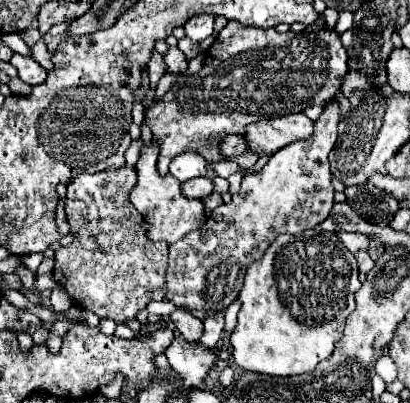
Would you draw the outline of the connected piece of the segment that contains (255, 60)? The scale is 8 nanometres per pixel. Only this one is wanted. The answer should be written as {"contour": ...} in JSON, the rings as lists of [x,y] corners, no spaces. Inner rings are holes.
{"contour":[[[231,20],[231,22],[217,34],[213,46],[211,46],[209,52],[207,52],[207,58],[205,58],[205,62],[203,62],[203,68],[201,68],[197,74],[179,76],[179,78],[175,80],[175,84],[169,88],[169,92],[167,92],[161,100],[153,102],[153,106],[145,112],[145,124],[151,128],[153,142],[157,142],[157,146],[159,146],[159,158],[157,158],[157,170],[159,170],[159,174],[165,176],[169,171],[169,162],[171,162],[177,154],[183,154],[183,152],[201,152],[201,156],[203,156],[207,162],[219,162],[219,160],[223,160],[217,142],[219,142],[223,136],[227,136],[227,134],[239,134],[239,136],[243,136],[243,134],[245,134],[245,126],[251,124],[251,122],[257,122],[257,120],[261,120],[261,118],[279,118],[279,116],[285,116],[285,114],[289,114],[289,112],[303,112],[303,110],[305,110],[307,106],[311,106],[311,104],[325,106],[325,104],[339,92],[341,80],[343,80],[345,74],[347,74],[347,52],[345,52],[343,44],[341,44],[341,40],[339,40],[339,34],[337,34],[335,30],[319,30],[319,32],[315,32],[315,30],[307,28],[307,30],[299,32],[299,34],[295,34],[295,32],[291,32],[291,30],[285,32],[285,34],[279,34],[279,32],[273,30],[273,28],[247,28],[247,26],[241,26],[239,22],[233,22],[233,20]]]}

